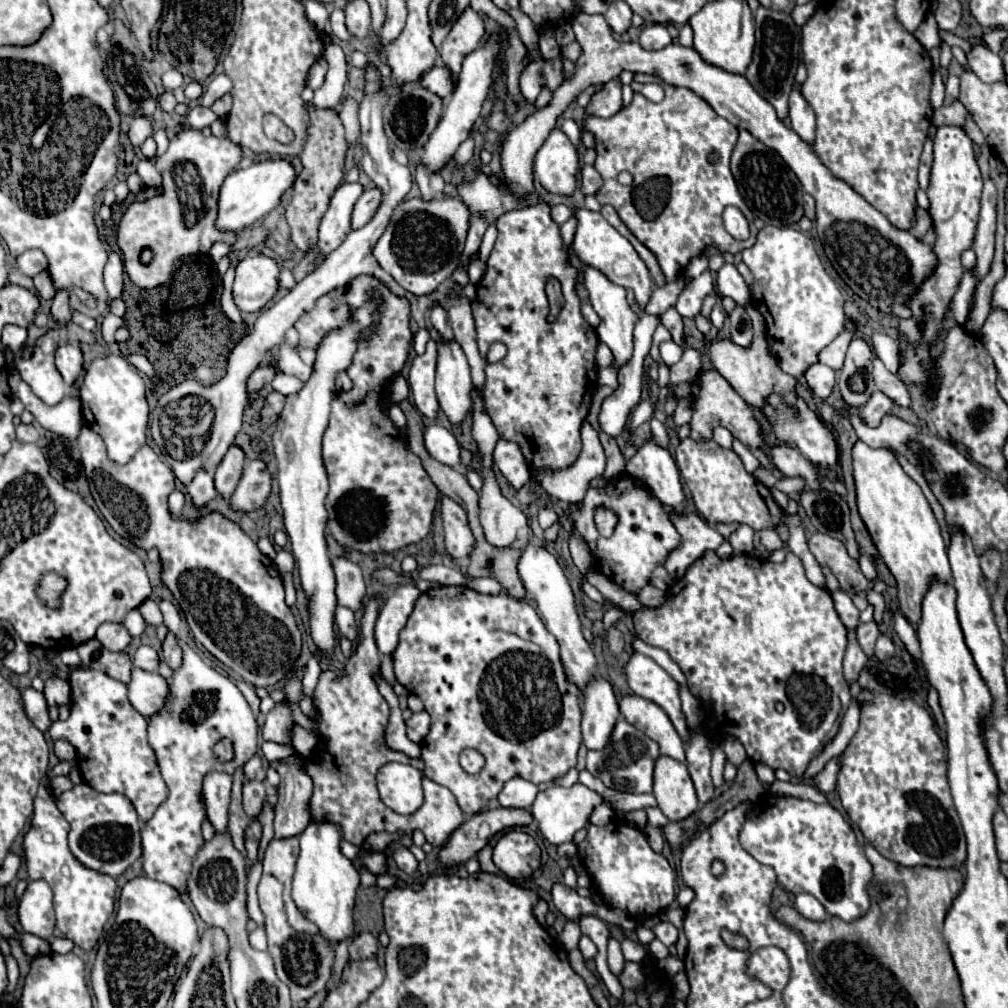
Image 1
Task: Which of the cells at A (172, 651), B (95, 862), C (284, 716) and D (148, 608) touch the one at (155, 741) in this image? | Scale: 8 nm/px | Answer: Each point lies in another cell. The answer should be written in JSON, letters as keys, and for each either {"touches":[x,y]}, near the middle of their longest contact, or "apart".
{"A":{"touches":[179,647]},"B":{"touches":[140,844]},"C":{"touches":[259,732]},"D":{"touches":[161,611]}}

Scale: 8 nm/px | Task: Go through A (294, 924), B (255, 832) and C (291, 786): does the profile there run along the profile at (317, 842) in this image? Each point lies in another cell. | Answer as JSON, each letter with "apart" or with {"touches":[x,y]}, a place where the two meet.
{"A":{"touches":[295,902]},"B":"apart","C":{"touches":[305,828]}}

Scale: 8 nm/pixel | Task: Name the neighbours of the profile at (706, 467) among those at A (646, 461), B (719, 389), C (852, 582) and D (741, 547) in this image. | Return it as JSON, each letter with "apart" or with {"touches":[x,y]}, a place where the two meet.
{"A":{"touches":[679,472]},"B":{"touches":[700,440]},"C":{"touches":[812,553]},"D":{"touches":[747,525]}}

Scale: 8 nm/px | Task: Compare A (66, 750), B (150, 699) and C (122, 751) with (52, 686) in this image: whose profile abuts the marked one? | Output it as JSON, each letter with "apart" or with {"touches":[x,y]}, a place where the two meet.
{"A":"apart","B":"apart","C":{"touches":[70,691]}}

